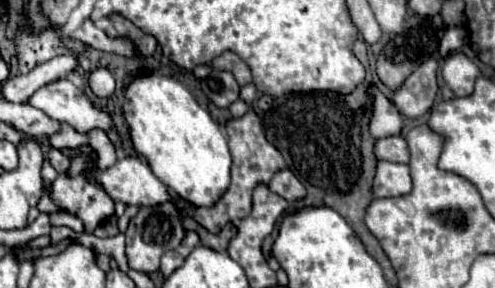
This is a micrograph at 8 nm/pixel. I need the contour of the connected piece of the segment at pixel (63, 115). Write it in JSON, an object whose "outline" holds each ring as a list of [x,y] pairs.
{"outline":[[[57,80],[57,82],[51,82],[51,84],[39,88],[39,90],[33,94],[33,98],[29,100],[29,104],[31,104],[33,108],[43,110],[43,112],[45,112],[49,118],[53,118],[53,120],[67,122],[67,124],[73,126],[79,134],[89,134],[89,132],[93,132],[93,130],[103,130],[103,132],[109,136],[109,140],[113,142],[113,146],[115,146],[115,148],[121,148],[121,138],[119,138],[119,132],[117,132],[117,128],[115,128],[115,124],[113,124],[111,114],[109,114],[107,110],[99,108],[97,104],[93,104],[71,80]]]}

